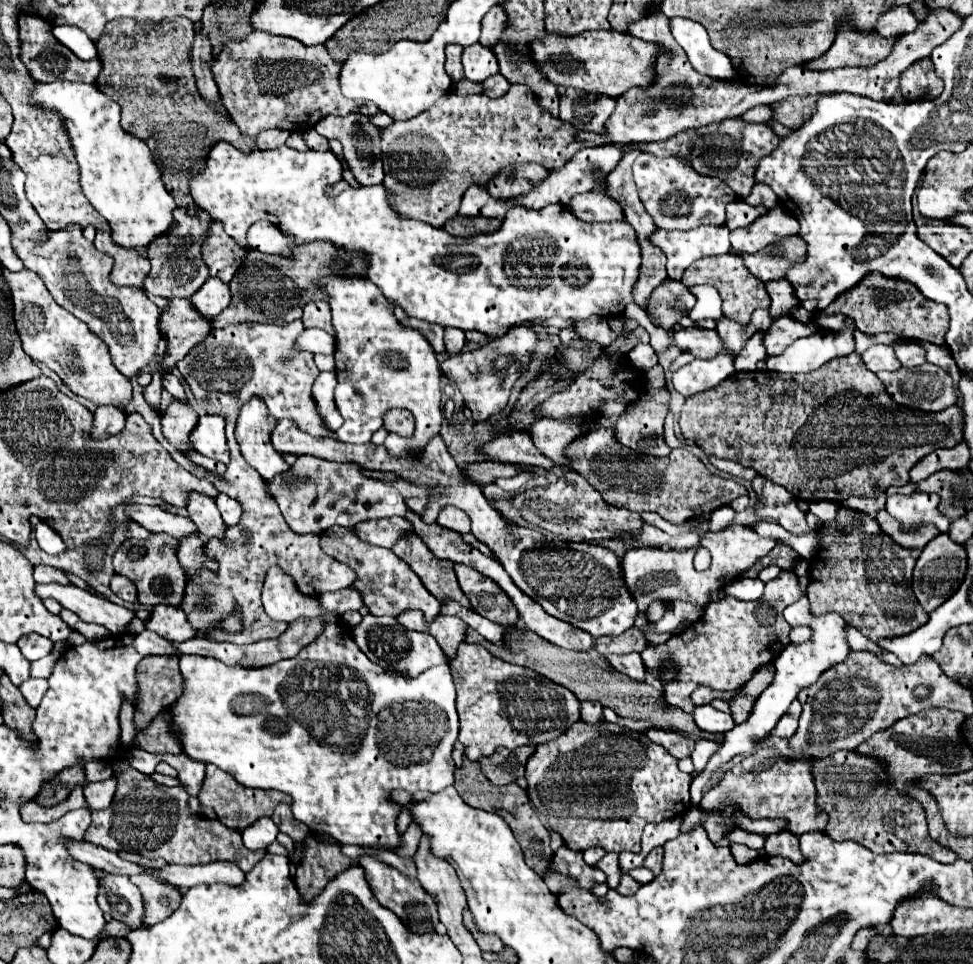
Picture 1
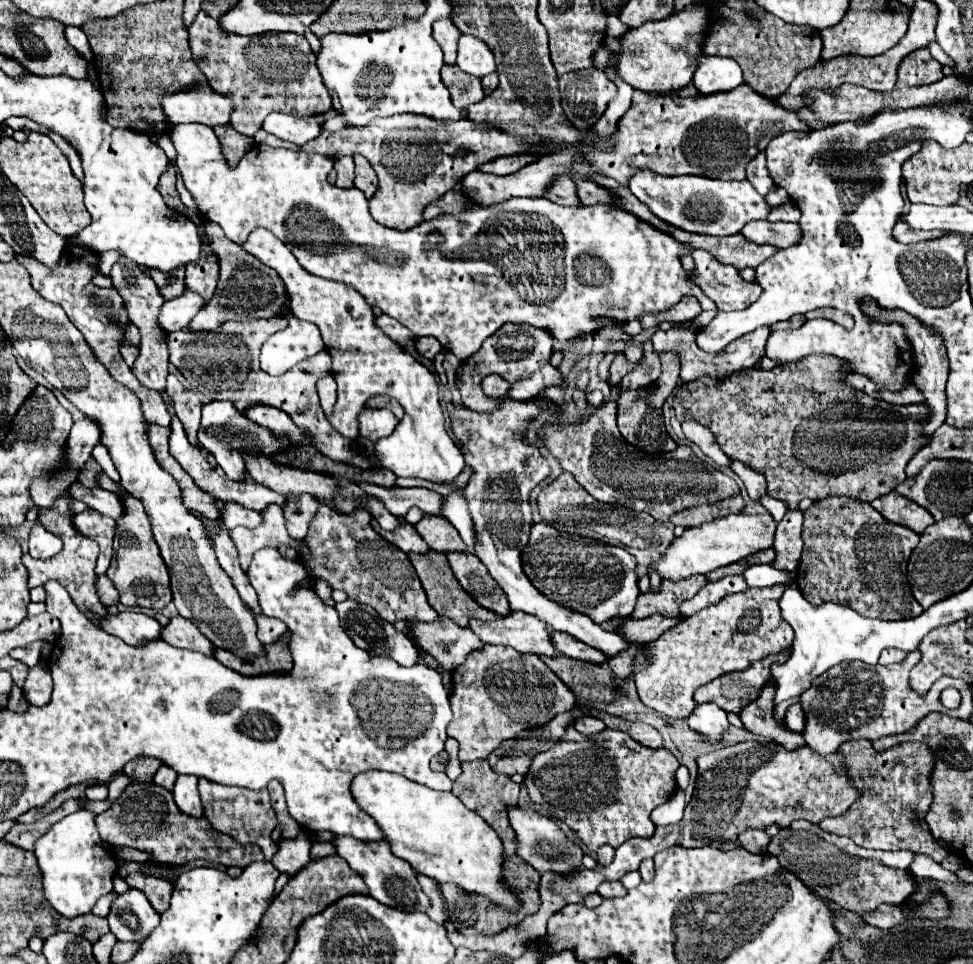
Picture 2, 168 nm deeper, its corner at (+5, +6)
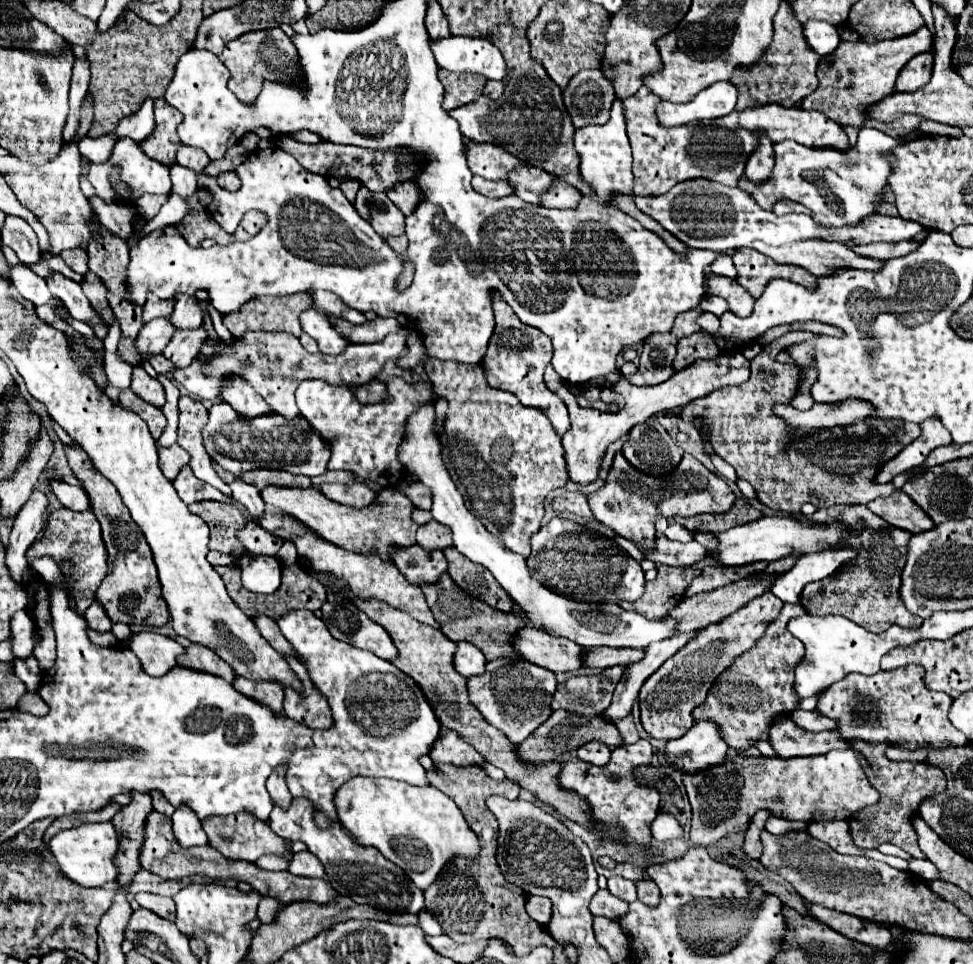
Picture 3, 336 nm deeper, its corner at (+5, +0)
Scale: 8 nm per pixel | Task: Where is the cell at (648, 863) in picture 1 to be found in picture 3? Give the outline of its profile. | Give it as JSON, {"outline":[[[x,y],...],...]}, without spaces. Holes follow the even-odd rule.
{"outline":[[[651,879],[637,881],[637,895],[639,895],[639,901],[643,905],[649,905],[649,907],[657,907],[659,905],[659,889]]]}

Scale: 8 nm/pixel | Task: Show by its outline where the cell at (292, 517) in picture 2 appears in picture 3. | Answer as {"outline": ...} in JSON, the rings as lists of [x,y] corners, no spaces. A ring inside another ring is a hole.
{"outline":[[[285,541],[283,547],[279,549],[279,553],[275,555],[283,565],[289,565],[289,563],[297,563],[297,551],[295,551],[295,545],[291,541]]]}

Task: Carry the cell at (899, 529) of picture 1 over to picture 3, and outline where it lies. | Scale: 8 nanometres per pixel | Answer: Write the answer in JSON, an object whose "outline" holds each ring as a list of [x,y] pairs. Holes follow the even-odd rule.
{"outline":[[[897,489],[897,493],[893,493],[889,497],[879,497],[879,499],[871,501],[867,507],[875,515],[885,519],[889,525],[909,531],[913,535],[935,527],[931,517],[927,513],[923,513],[923,509],[917,503],[913,503],[913,499],[907,493],[903,493],[901,489]]]}

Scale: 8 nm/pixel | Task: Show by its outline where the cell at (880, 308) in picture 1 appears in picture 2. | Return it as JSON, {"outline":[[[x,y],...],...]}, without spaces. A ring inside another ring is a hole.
{"outline":[[[861,299],[861,309],[865,311],[865,315],[869,315],[871,321],[901,323],[901,327],[905,327],[905,335],[913,343],[913,353],[915,353],[913,379],[917,381],[919,389],[925,395],[925,405],[929,405],[929,409],[931,409],[929,421],[925,425],[925,433],[933,435],[939,429],[939,425],[945,421],[945,383],[947,383],[947,375],[949,375],[949,359],[945,355],[943,337],[937,335],[937,331],[933,331],[933,327],[925,327],[925,323],[921,323],[917,317],[913,317],[905,311],[881,311],[881,307],[877,307],[877,303],[873,303],[873,299]]]}

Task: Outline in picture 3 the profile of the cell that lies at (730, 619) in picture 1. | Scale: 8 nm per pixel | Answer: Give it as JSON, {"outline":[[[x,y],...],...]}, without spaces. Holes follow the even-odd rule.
{"outline":[[[765,593],[749,601],[733,615],[725,617],[721,623],[711,623],[701,629],[699,637],[687,643],[671,659],[667,659],[641,687],[639,707],[641,707],[641,725],[653,737],[661,741],[671,741],[683,737],[693,721],[691,711],[705,701],[705,695],[713,681],[745,651],[749,651],[755,641],[765,633],[767,625],[779,615],[783,601],[773,593]]]}

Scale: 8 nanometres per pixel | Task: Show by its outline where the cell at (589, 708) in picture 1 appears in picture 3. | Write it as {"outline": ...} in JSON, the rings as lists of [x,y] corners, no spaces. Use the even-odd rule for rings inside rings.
{"outline":[[[589,741],[577,749],[577,757],[591,765],[607,765],[611,757],[611,749],[599,741]]]}

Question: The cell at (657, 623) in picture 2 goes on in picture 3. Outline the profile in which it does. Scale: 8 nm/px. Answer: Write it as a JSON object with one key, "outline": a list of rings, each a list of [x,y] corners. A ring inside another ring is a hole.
{"outline":[[[777,573],[765,575],[763,579],[755,579],[755,575],[749,575],[747,579],[729,583],[729,585],[725,585],[725,587],[719,587],[719,589],[713,589],[713,591],[707,591],[707,593],[699,593],[699,595],[693,595],[693,597],[685,597],[669,615],[673,615],[675,619],[681,619],[679,631],[701,629],[701,627],[705,627],[705,625],[723,621],[725,617],[729,617],[729,613],[735,613],[737,609],[741,609],[743,605],[747,605],[755,595],[767,593],[767,591],[769,591],[769,585],[773,585],[773,577],[775,577],[775,575],[777,575]]]}

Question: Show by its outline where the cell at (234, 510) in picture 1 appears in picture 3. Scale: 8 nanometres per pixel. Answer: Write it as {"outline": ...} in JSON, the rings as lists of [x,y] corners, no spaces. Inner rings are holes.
{"outline":[[[249,521],[237,533],[237,537],[243,543],[243,547],[255,555],[277,555],[279,547],[281,547],[281,541],[277,537],[273,537],[269,531],[261,529],[261,525],[257,525],[253,521]]]}

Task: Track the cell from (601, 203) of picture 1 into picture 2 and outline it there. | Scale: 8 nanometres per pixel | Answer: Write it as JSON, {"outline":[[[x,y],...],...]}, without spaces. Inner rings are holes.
{"outline":[[[561,177],[553,189],[549,187],[549,191],[545,193],[545,197],[557,205],[567,205],[567,207],[579,207],[581,201],[579,201],[579,195],[577,195],[577,187],[573,183],[573,179],[567,179],[567,177]]]}

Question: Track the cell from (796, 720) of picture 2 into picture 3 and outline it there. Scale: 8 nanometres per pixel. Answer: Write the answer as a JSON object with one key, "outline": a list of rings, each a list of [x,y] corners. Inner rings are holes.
{"outline":[[[797,709],[791,715],[791,721],[795,725],[799,725],[801,729],[807,729],[807,731],[813,731],[813,733],[819,733],[819,731],[825,731],[825,729],[837,729],[837,721],[833,721],[829,717],[823,717],[817,709],[815,711]]]}

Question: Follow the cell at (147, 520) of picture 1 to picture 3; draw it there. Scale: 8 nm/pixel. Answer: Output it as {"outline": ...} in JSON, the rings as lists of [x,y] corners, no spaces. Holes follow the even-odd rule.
{"outline":[[[51,481],[49,487],[51,487],[51,493],[59,499],[59,503],[63,507],[73,509],[73,511],[89,509],[89,497],[81,487],[73,487],[73,485],[67,485],[63,481]]]}

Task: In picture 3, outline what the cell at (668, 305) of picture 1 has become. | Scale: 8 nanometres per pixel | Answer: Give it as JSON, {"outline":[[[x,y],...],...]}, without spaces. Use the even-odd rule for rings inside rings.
{"outline":[[[703,313],[699,319],[697,319],[697,323],[701,325],[701,329],[703,331],[707,331],[709,335],[713,335],[713,333],[717,333],[717,329],[719,329],[719,317],[717,315],[713,315],[713,313]]]}

